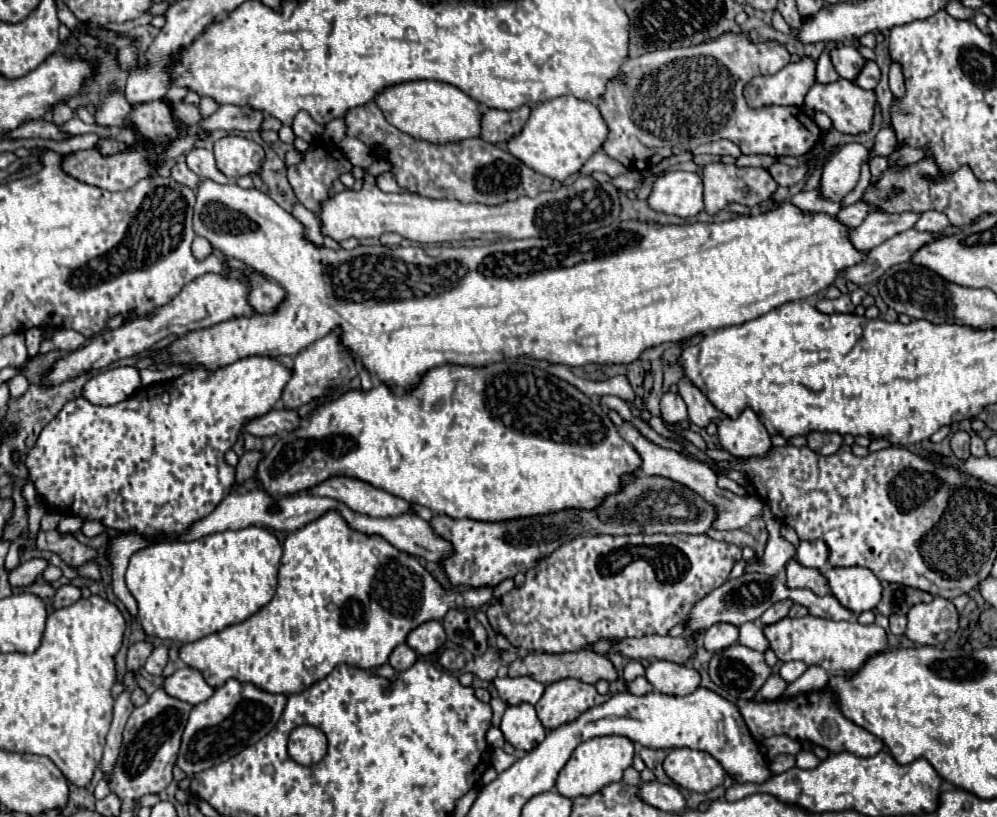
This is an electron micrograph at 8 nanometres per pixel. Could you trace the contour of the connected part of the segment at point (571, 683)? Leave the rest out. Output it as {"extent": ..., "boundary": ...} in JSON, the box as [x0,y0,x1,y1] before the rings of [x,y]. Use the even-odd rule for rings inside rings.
{"extent":[535,679,611,731],"boundary":[[[561,679],[547,685],[543,697],[535,705],[535,711],[543,727],[553,731],[559,725],[575,721],[587,709],[605,703],[609,697],[611,693],[597,693],[595,685],[587,685],[577,679]]]}

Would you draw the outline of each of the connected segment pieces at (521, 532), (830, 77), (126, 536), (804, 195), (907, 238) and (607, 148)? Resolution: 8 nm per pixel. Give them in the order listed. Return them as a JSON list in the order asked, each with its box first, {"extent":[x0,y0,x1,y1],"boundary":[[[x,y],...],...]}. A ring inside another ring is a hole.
[{"extent":[429,473,717,587],"boundary":[[[633,473],[621,475],[621,489],[605,497],[597,509],[563,509],[557,513],[495,523],[433,515],[429,525],[433,527],[433,533],[453,545],[453,555],[437,561],[451,585],[497,587],[501,581],[529,571],[541,559],[557,551],[565,541],[573,541],[583,535],[701,535],[711,529],[713,517],[717,517],[717,509],[713,509],[713,505],[709,505],[709,501],[705,501],[701,495],[693,493],[693,489],[677,481],[669,481],[667,477],[645,477],[641,473]]]},{"extent":[815,49,839,83],"boundary":[[[829,49],[823,51],[823,55],[817,61],[817,71],[815,71],[817,83],[833,83],[839,79],[839,75],[833,71],[833,65],[829,61]]]},{"extent":[107,533,151,617],"boundary":[[[119,533],[107,545],[107,559],[113,567],[113,591],[133,617],[137,615],[137,601],[125,587],[125,569],[129,557],[147,545],[151,543],[145,537],[141,537],[141,533]]]},{"extent":[791,189,841,215],"boundary":[[[813,189],[813,191],[801,191],[801,193],[793,195],[791,203],[797,205],[797,209],[801,213],[829,213],[829,215],[837,215],[839,209],[841,209],[839,203],[823,199],[817,189]]]},{"extent":[843,229,937,285],"boundary":[[[915,229],[903,231],[889,241],[881,243],[879,247],[873,247],[865,253],[865,259],[849,269],[843,271],[845,279],[855,285],[871,285],[875,283],[889,267],[897,263],[905,263],[911,259],[911,255],[923,247],[925,243],[933,241],[937,235],[933,233],[921,233]]]},{"extent":[599,33,821,171],"boundary":[[[729,33],[719,35],[717,39],[705,41],[695,47],[681,49],[659,49],[653,53],[645,53],[635,59],[627,59],[621,65],[621,73],[607,81],[605,93],[599,97],[599,111],[603,121],[609,127],[607,141],[603,143],[603,151],[621,161],[627,169],[643,171],[657,165],[661,159],[681,153],[693,151],[703,143],[711,143],[715,139],[729,139],[739,145],[743,155],[805,155],[809,153],[821,137],[819,125],[801,109],[801,107],[765,107],[765,109],[749,109],[743,99],[743,87],[755,75],[769,75],[781,71],[789,63],[789,51],[779,43],[751,43],[745,33]]]}]

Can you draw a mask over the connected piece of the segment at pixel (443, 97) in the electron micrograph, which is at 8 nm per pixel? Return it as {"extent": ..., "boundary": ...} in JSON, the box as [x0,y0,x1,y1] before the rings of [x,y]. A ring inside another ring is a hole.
{"extent":[375,81,481,143],"boundary":[[[405,81],[385,87],[377,93],[375,103],[383,111],[385,119],[399,131],[425,139],[429,143],[449,143],[477,137],[481,133],[479,103],[475,103],[461,89],[441,81]]]}

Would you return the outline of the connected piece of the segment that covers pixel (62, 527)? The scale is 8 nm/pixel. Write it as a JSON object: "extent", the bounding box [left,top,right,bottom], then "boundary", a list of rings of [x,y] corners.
{"extent":[59,515,83,533],"boundary":[[[61,515],[59,521],[59,533],[75,533],[77,529],[81,529],[83,519],[79,515]]]}

